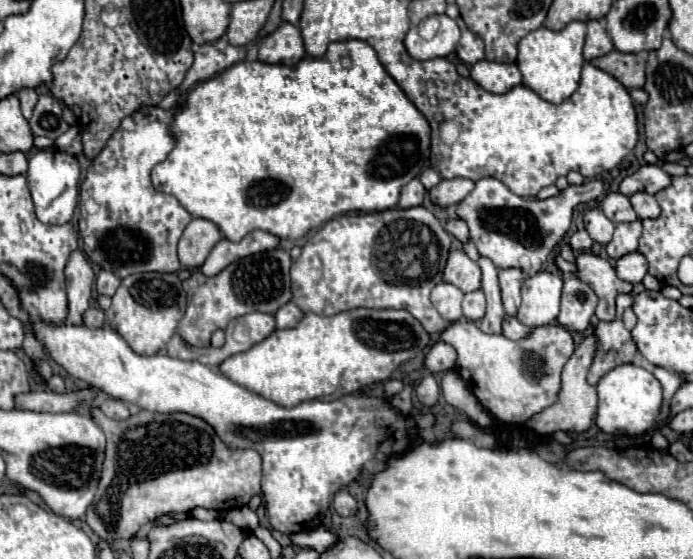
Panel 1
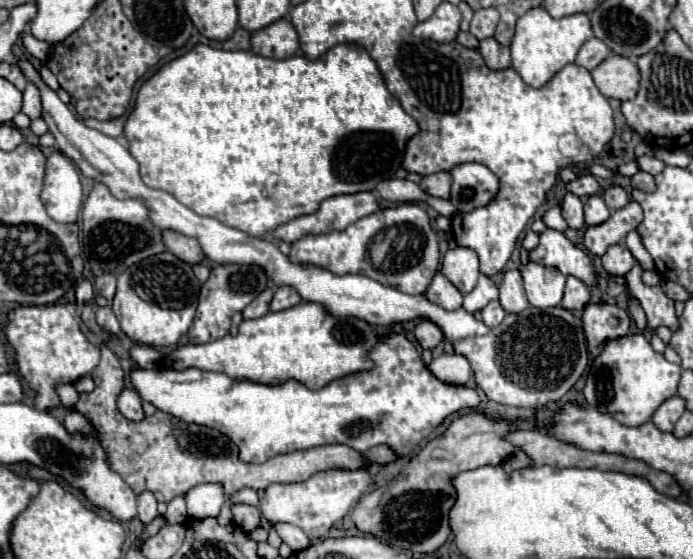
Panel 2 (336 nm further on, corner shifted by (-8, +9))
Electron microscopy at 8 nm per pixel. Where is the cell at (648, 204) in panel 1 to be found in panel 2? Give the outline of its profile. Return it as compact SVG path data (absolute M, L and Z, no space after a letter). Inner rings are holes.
M638 171L638 173L632 177L632 187L634 187L634 189L640 189L640 191L644 191L644 193L656 191L654 177L652 177L650 173L644 173L644 171Z

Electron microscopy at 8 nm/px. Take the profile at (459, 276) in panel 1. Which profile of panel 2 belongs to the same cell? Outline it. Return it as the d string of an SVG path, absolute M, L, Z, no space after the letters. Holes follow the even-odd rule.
M454 247L442 259L442 273L460 289L460 293L470 293L480 277L476 251L468 247Z

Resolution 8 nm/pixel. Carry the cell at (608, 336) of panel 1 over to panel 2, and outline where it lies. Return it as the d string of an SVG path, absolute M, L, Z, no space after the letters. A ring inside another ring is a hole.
M586 305L584 315L584 335L588 341L588 351L596 357L604 349L604 343L610 339L624 337L630 329L630 317L624 309L616 305Z

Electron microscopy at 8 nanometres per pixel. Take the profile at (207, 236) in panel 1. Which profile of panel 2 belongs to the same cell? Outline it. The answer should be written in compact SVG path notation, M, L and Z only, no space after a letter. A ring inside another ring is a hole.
M166 229L164 231L164 243L166 243L166 249L170 253L174 253L176 257L180 257L182 261L188 261L188 263L202 263L206 257L204 257L204 251L200 249L200 243L194 239L194 237L186 237L178 231L170 231Z

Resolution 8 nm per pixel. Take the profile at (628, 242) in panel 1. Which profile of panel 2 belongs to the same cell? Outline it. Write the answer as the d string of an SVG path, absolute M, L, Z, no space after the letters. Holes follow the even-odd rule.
M630 201L624 209L612 211L606 223L588 227L584 233L584 245L592 255L604 255L610 245L624 241L624 237L642 221L642 207Z

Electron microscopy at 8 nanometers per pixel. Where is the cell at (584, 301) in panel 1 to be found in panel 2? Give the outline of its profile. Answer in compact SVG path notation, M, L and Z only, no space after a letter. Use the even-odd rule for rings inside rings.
M568 277L566 289L564 289L564 299L562 307L568 311L582 311L590 301L590 291L588 287L578 279L578 277Z

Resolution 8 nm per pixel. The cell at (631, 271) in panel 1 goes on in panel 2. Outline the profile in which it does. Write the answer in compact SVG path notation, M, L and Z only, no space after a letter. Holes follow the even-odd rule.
M618 243L608 247L608 251L602 255L602 265L610 275L624 277L632 265L636 265L636 257L630 253L630 249L626 249L626 245Z

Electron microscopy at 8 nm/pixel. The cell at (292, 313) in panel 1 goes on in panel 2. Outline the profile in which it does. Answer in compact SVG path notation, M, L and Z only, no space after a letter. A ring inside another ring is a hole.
M282 285L274 293L274 299L270 303L270 311L282 311L282 309L294 307L298 303L302 303L302 297L296 293L296 289L292 289L288 285Z

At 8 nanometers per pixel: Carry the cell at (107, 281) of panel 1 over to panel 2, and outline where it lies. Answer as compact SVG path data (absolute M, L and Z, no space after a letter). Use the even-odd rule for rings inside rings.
M104 273L104 275L96 277L94 287L100 291L100 295L104 295L108 301L112 301L112 297L116 293L116 277L112 273Z

